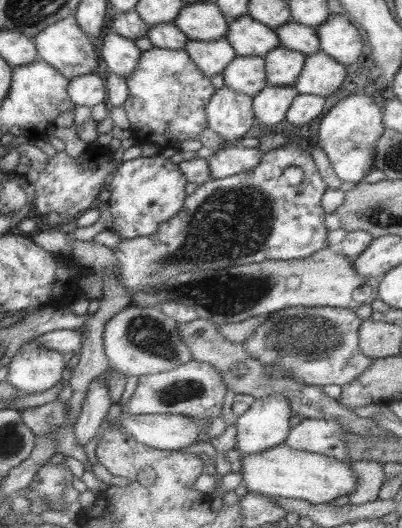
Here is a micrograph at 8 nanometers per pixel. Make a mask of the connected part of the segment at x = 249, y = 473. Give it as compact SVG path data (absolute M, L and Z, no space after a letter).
M286 443L255 454L242 455L241 485L263 495L275 495L288 499L299 499L318 504L326 504L336 498L348 495L357 484L357 475L350 463L342 463L336 458L320 453L310 453L288 447Z

